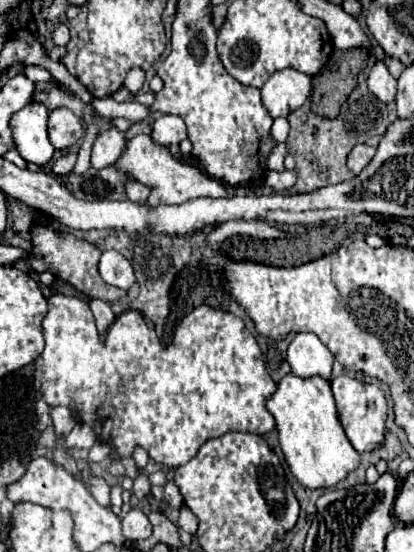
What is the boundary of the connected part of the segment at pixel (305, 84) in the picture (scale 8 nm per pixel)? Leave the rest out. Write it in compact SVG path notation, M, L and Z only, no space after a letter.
M286 68L274 72L268 82L262 86L262 104L272 118L288 116L292 110L300 108L304 100L310 96L312 80L310 76Z

